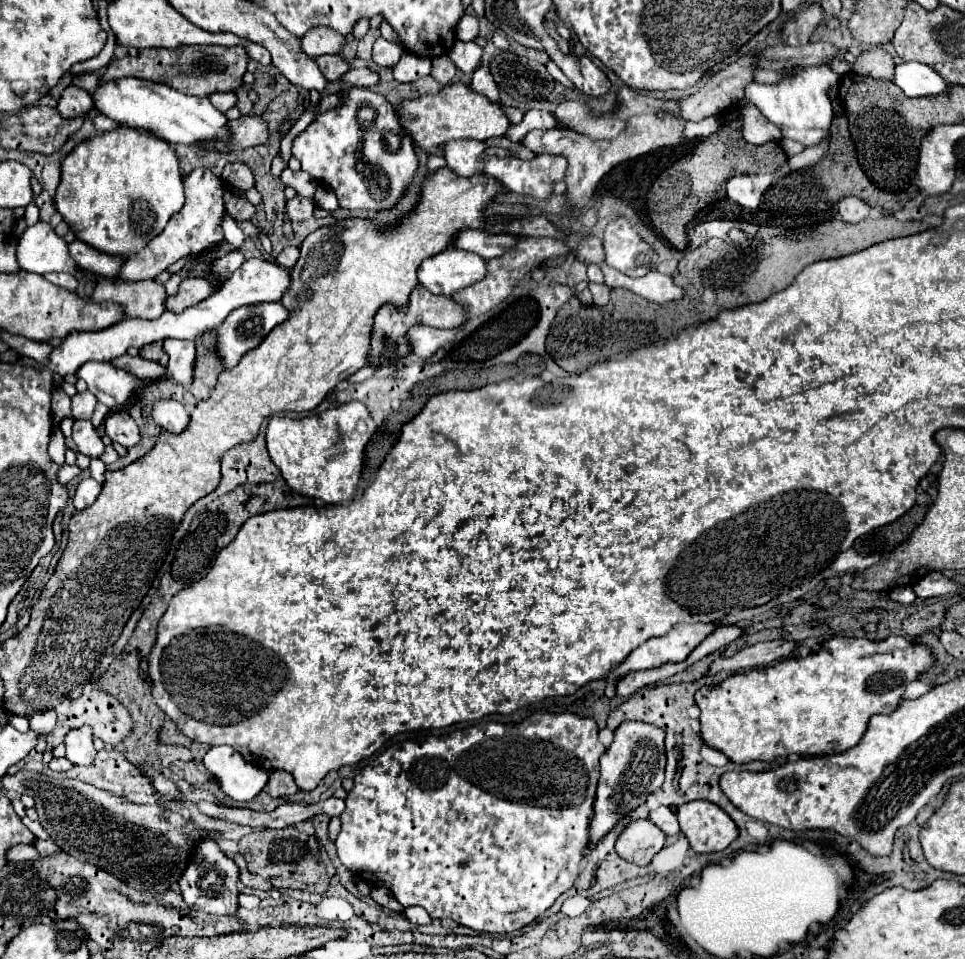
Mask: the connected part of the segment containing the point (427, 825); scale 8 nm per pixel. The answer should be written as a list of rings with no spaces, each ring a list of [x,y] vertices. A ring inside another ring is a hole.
[[[535,712],[519,724],[479,722],[467,730],[453,730],[447,736],[429,736],[423,740],[405,740],[391,744],[373,762],[369,762],[357,776],[355,786],[347,794],[345,810],[341,812],[341,832],[335,840],[339,860],[359,878],[371,886],[385,886],[393,892],[403,908],[421,906],[435,920],[453,918],[457,924],[481,932],[515,932],[521,926],[539,918],[565,890],[569,890],[579,872],[583,852],[589,838],[589,820],[593,816],[595,788],[599,780],[599,758],[605,746],[597,738],[597,724],[593,718],[581,718],[571,712]]]

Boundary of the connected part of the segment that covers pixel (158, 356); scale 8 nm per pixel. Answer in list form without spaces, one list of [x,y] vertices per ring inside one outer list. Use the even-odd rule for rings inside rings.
[[[151,342],[149,346],[143,346],[139,350],[139,356],[145,358],[145,360],[153,360],[153,362],[157,362],[161,366],[165,366],[165,362],[169,360],[167,354],[165,354],[165,350],[163,350],[163,344],[161,342]]]

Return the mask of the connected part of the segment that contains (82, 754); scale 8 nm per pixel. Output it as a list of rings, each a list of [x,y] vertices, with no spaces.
[[[89,726],[69,730],[65,734],[65,758],[73,764],[87,766],[89,762],[95,760],[97,750],[93,748],[93,734]]]

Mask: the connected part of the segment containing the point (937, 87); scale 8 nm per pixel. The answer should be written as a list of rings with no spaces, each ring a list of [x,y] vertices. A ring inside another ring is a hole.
[[[917,62],[895,66],[895,84],[907,96],[935,96],[949,90],[949,82],[945,82],[945,78],[941,78],[931,66]]]

